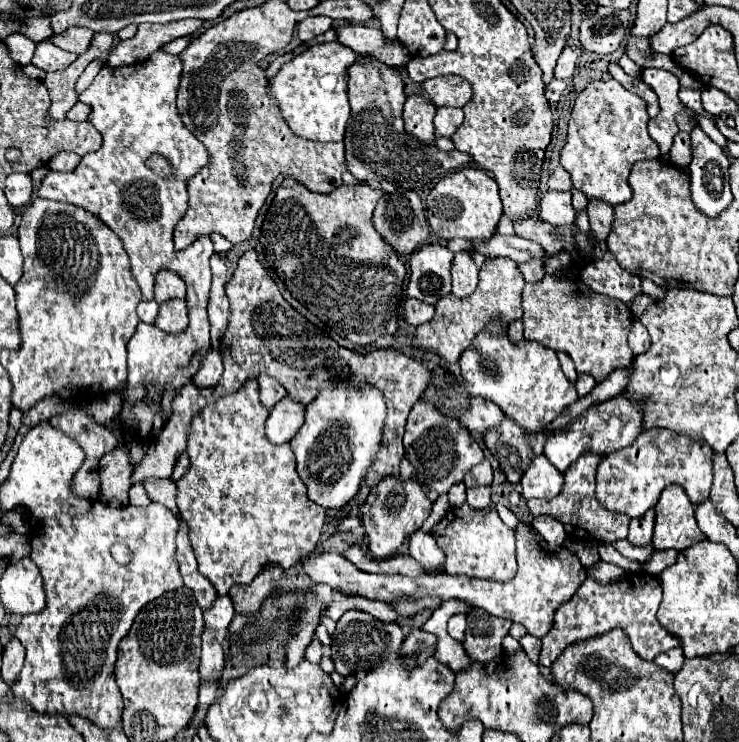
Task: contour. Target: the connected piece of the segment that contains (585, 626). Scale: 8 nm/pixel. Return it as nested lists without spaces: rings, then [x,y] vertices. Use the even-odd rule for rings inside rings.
[[[631,572],[631,574],[625,574],[621,580],[607,586],[595,582],[593,578],[587,578],[581,584],[581,588],[573,594],[573,600],[567,600],[565,604],[561,604],[561,608],[557,608],[553,618],[553,628],[549,630],[547,636],[541,638],[543,646],[539,652],[539,664],[549,668],[553,660],[565,650],[565,646],[583,638],[603,634],[615,626],[627,632],[633,644],[633,650],[645,660],[653,660],[657,654],[671,650],[675,646],[681,646],[681,642],[675,640],[673,634],[665,632],[665,628],[661,628],[661,624],[655,618],[659,602],[661,602],[661,586],[657,576]]]

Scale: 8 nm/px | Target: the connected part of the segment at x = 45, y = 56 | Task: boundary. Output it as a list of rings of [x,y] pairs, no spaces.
[[[45,40],[45,42],[37,44],[31,64],[45,72],[55,72],[55,70],[67,68],[75,58],[77,58],[75,54],[69,54],[69,52],[57,48],[51,40]]]

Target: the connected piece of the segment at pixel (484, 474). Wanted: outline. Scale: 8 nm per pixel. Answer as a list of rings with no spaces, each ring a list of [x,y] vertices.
[[[483,460],[481,464],[473,466],[467,474],[465,474],[465,484],[467,488],[477,488],[477,486],[485,486],[493,482],[493,470],[489,460]]]

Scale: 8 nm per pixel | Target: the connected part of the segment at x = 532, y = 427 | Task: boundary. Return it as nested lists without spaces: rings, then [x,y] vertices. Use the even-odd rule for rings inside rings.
[[[495,316],[461,354],[459,366],[467,392],[471,396],[489,398],[505,412],[505,416],[513,418],[513,422],[521,424],[521,428],[529,432],[547,428],[569,404],[579,400],[575,384],[565,378],[557,354],[551,348],[545,348],[535,340],[513,344],[507,332],[505,322]]]

